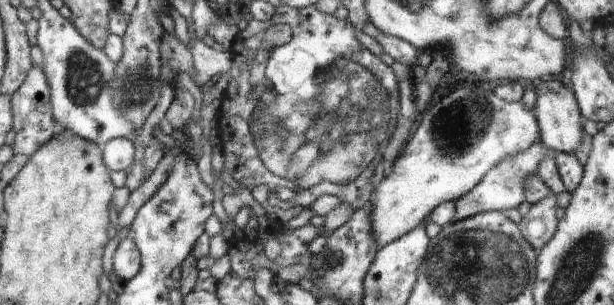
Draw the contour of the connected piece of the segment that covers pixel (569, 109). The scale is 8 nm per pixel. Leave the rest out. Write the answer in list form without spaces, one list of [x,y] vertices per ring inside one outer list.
[[[558,79],[536,82],[536,87],[538,99],[536,99],[536,105],[533,109],[538,127],[540,127],[540,142],[554,153],[574,154],[577,148],[583,148],[583,132],[585,130],[582,127],[583,118],[573,91]]]

